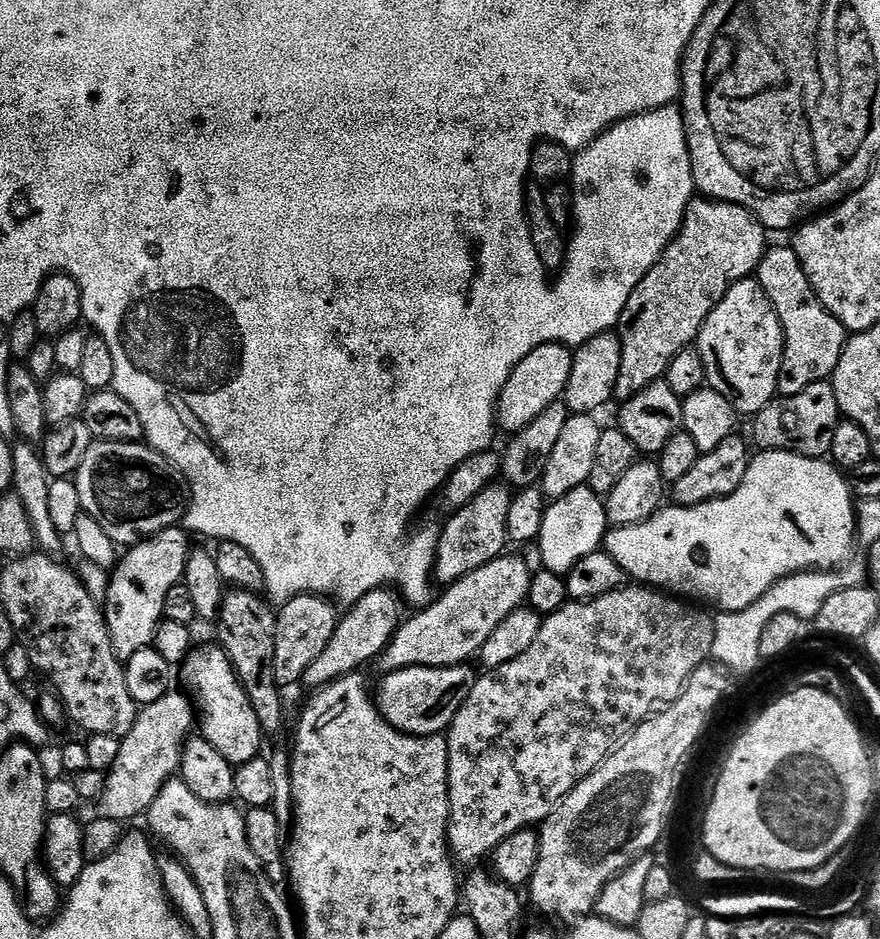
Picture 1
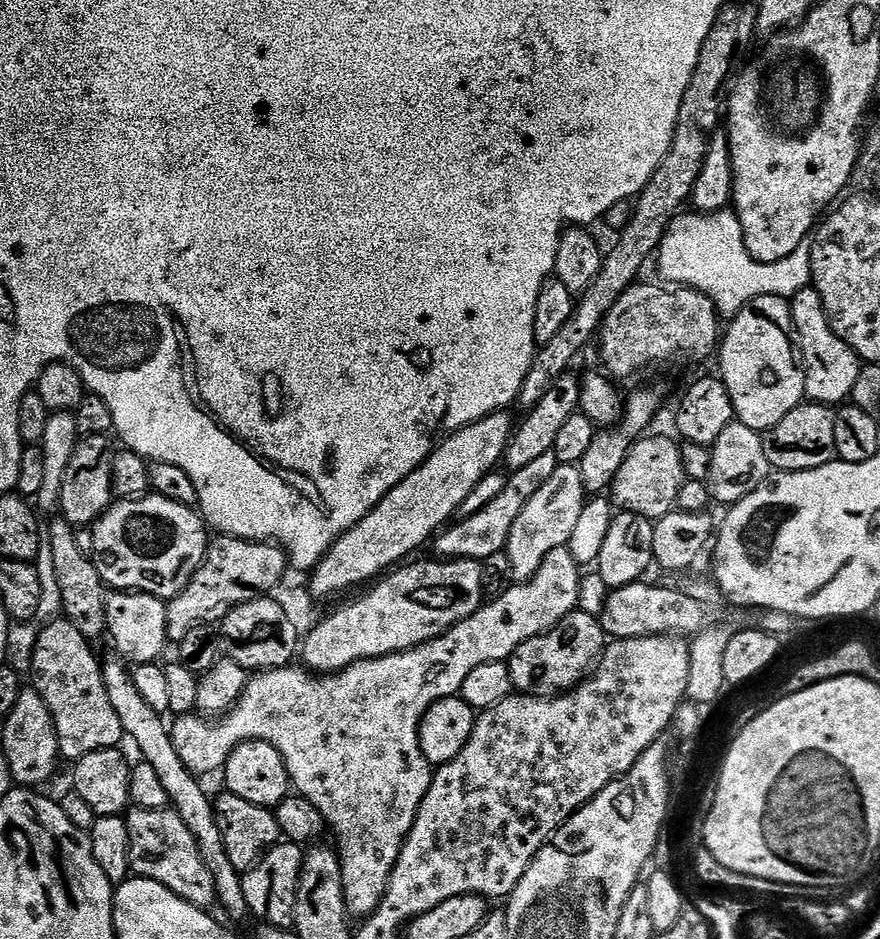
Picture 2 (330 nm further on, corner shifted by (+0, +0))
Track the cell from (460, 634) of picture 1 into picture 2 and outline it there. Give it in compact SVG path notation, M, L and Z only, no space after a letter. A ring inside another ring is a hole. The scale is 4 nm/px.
M567 546L558 550L550 550L550 554L546 554L542 566L538 566L536 573L525 584L513 583L501 596L481 603L480 608L473 616L458 622L438 638L420 644L416 648L411 648L405 652L395 652L389 656L359 660L348 668L343 668L342 671L331 674L317 674L304 666L299 666L300 668L296 668L297 666L269 668L266 672L257 672L249 679L246 690L242 690L236 705L215 722L209 722L199 714L175 717L174 723L176 725L173 723L170 731L174 746L178 750L178 758L182 758L182 762L186 762L186 766L191 772L195 772L197 777L204 778L207 772L219 773L233 750L238 745L245 744L248 740L261 740L270 746L274 746L274 750L278 750L278 754L282 754L282 758L286 762L291 787L299 795L308 799L310 806L314 806L314 810L318 810L318 814L322 814L324 823L330 829L330 832L336 835L334 847L340 858L342 886L344 887L344 897L346 898L349 917L367 918L378 906L378 902L382 902L384 891L390 882L390 874L398 862L398 854L402 854L402 846L406 842L406 838L416 821L418 810L422 806L422 798L426 798L426 794L430 790L434 768L422 754L422 746L420 745L420 723L426 714L426 710L430 710L430 706L434 702L444 700L447 696L457 695L462 682L466 682L466 677L470 675L470 670L482 666L482 662L507 661L508 657L514 654L514 650L518 650L518 646L522 646L522 642L526 642L543 632L549 632L555 624L562 622L562 618L566 618L566 614L577 611L579 604L576 603L580 600L580 572L582 572L582 565L576 561L574 554Z

